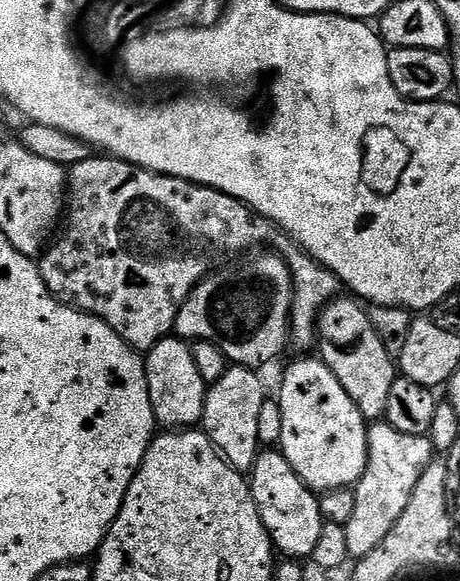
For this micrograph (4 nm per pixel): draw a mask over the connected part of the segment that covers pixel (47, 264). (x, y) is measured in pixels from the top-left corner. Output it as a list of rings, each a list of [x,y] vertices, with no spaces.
[[[91,155],[88,159],[84,159],[84,163],[76,163],[69,166],[68,204],[64,209],[64,223],[65,221],[66,230],[59,235],[58,242],[52,247],[50,245],[41,254],[40,260],[37,262],[37,267],[42,273],[42,281],[46,284],[46,289],[53,297],[63,301],[64,304],[70,305],[74,309],[80,309],[84,313],[90,313],[94,317],[102,318],[103,321],[108,323],[108,327],[112,327],[112,331],[116,331],[116,335],[123,337],[131,347],[139,351],[148,351],[157,341],[162,341],[165,337],[171,336],[174,320],[180,311],[180,307],[186,302],[186,297],[197,287],[199,281],[219,264],[218,257],[224,256],[225,253],[238,253],[234,255],[242,255],[247,251],[253,250],[255,247],[266,246],[272,247],[273,252],[286,260],[286,265],[289,267],[290,274],[294,280],[294,302],[290,308],[290,333],[288,337],[292,345],[294,343],[298,349],[306,349],[309,345],[311,348],[315,344],[316,322],[318,316],[322,313],[322,308],[329,301],[339,296],[344,289],[342,281],[333,271],[321,265],[311,253],[307,253],[302,246],[297,245],[290,238],[289,233],[283,233],[273,221],[262,217],[259,213],[255,213],[243,201],[237,201],[232,195],[222,193],[219,189],[212,189],[209,185],[197,185],[179,177],[165,177],[163,173],[153,173],[147,169],[142,169],[139,165],[133,165],[127,161],[119,161],[118,158],[109,155]]]

